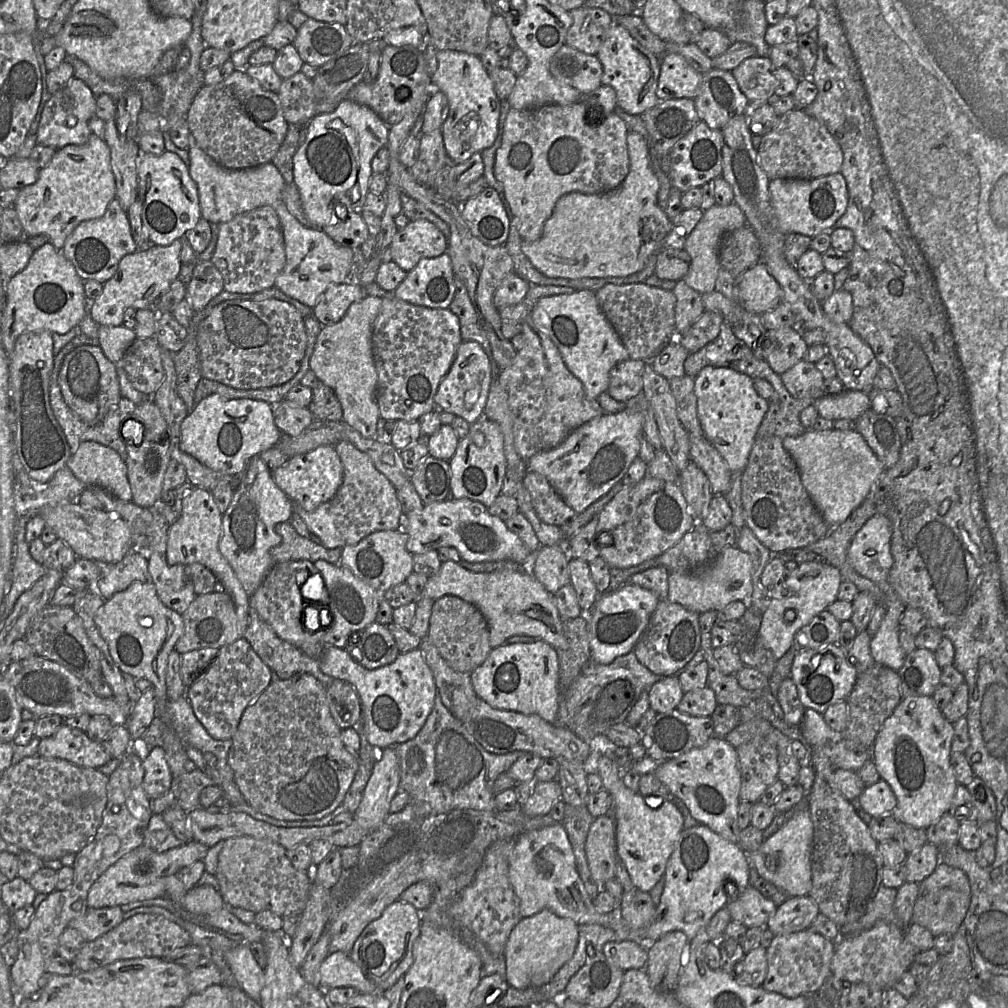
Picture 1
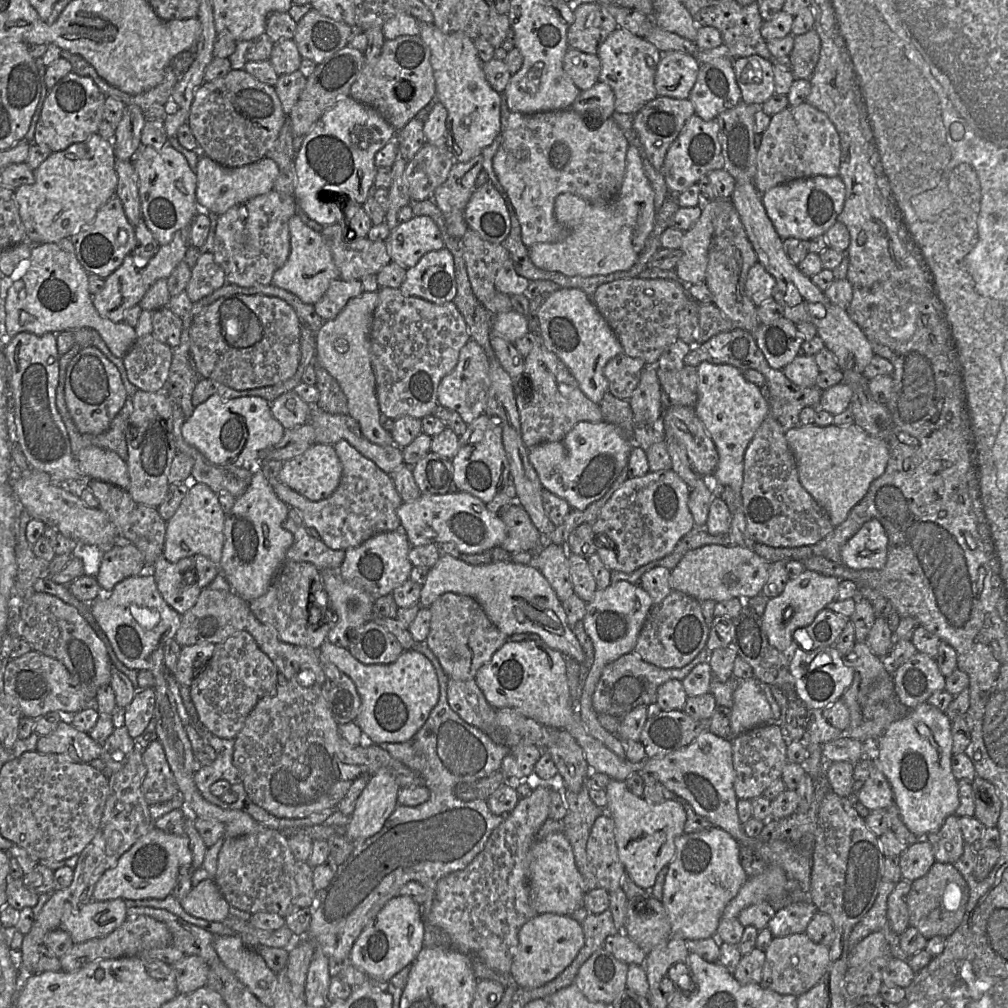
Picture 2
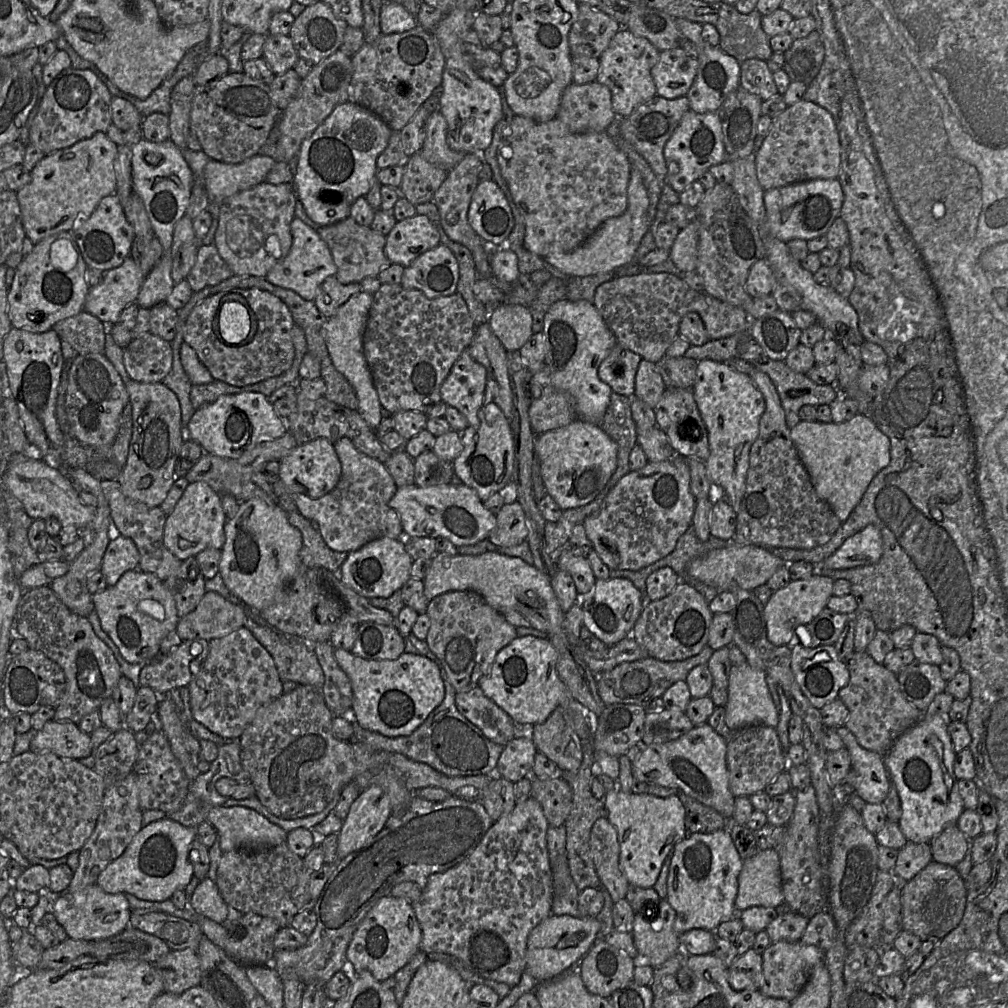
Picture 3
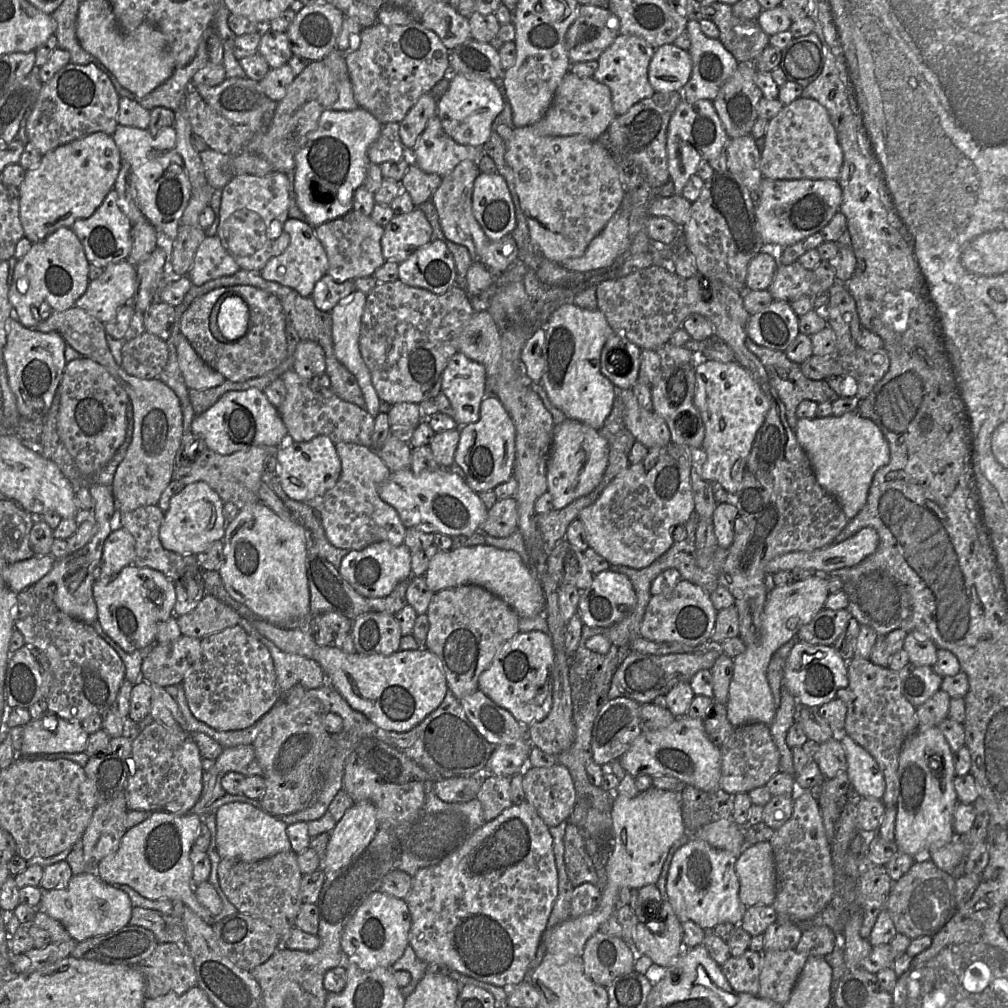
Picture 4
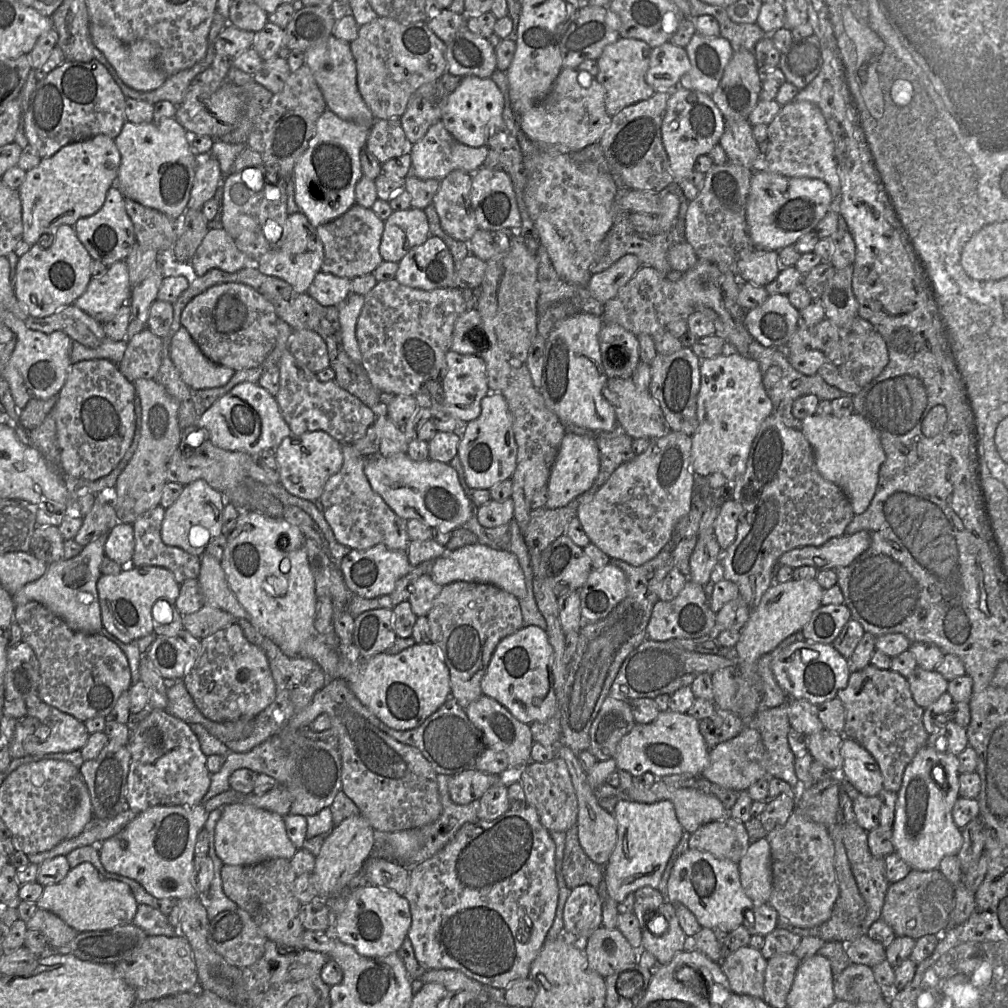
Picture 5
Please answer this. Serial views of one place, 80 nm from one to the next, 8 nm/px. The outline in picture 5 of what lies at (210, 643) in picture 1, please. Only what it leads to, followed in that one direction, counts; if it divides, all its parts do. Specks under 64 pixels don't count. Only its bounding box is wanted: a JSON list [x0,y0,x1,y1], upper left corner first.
[182,603,237,640]

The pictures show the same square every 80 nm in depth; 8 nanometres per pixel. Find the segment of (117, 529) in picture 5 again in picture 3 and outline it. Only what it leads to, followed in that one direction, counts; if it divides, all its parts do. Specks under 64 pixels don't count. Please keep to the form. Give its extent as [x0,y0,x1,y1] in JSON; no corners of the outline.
[100,535,140,586]

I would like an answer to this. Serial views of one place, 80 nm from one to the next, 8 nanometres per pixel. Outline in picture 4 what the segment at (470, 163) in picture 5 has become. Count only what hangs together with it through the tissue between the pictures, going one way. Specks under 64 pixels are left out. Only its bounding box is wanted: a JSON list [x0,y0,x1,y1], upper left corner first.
[408,115,482,176]

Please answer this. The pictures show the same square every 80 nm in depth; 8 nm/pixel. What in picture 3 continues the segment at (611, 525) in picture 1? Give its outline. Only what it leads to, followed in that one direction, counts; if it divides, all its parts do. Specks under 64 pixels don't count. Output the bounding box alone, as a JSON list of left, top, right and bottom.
[583,453,695,570]

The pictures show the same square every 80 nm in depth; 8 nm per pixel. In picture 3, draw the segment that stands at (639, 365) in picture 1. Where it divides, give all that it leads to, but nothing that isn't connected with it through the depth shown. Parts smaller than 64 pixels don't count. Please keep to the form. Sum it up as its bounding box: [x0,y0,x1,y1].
[598,343,642,397]

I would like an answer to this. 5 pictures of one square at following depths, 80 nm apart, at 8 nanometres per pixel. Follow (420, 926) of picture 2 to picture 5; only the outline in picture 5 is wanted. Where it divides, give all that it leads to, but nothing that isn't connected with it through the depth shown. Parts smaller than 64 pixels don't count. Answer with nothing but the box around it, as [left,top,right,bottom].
[335,883,411,958]

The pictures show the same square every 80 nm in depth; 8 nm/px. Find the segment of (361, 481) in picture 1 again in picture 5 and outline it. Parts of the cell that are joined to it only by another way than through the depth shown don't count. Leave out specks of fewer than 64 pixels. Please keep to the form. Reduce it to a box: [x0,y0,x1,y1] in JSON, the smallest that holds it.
[319,444,410,551]

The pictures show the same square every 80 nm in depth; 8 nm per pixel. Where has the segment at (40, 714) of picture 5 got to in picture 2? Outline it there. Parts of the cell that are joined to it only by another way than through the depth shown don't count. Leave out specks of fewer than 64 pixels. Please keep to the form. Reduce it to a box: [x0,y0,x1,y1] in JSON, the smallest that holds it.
[36,720,102,764]

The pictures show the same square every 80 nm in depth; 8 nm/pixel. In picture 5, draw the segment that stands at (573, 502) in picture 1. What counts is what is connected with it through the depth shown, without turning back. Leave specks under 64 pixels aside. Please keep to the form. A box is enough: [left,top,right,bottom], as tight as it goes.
[546,431,600,508]

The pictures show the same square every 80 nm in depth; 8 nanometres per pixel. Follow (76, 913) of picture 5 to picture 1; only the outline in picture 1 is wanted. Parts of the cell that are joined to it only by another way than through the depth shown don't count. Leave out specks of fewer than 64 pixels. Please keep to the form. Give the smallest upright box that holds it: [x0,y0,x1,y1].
[69,907,123,941]

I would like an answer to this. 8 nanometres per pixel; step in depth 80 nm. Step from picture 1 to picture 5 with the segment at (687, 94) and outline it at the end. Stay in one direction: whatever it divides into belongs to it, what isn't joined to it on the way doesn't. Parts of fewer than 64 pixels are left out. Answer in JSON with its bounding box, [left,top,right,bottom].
[645,42,690,92]

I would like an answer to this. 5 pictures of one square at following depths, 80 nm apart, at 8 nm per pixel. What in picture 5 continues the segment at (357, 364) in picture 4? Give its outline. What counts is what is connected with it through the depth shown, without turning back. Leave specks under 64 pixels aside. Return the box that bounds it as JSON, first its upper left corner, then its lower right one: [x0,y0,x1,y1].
[339,293,364,364]

